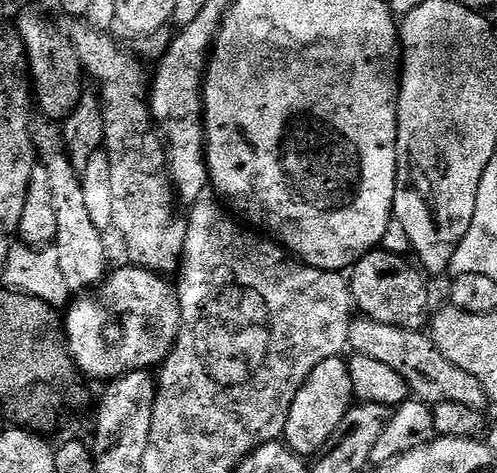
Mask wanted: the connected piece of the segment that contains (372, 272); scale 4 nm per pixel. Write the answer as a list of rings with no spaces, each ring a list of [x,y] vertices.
[[[377,248],[372,253],[365,254],[355,266],[351,267],[350,285],[355,309],[365,317],[384,324],[409,328],[423,327],[424,317],[426,317],[425,322],[429,317],[425,275],[415,265],[412,267],[402,255],[391,254],[384,249]]]

